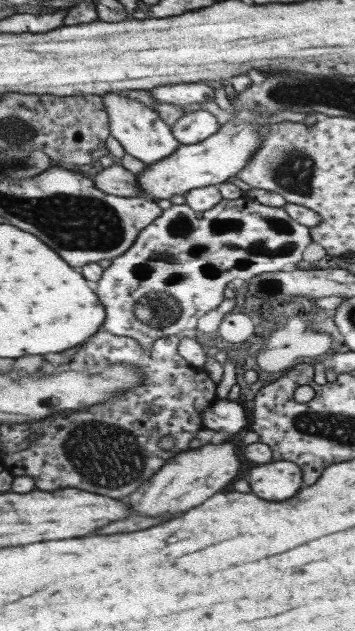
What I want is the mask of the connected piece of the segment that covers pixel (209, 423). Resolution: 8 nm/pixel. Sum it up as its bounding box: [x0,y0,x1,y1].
[202,398,246,432]

